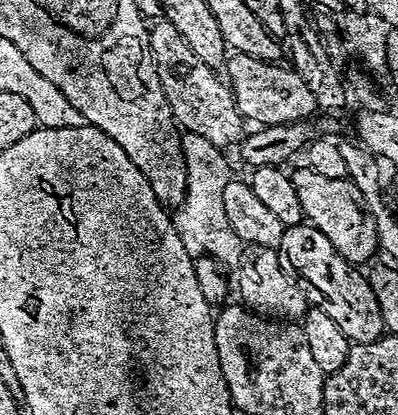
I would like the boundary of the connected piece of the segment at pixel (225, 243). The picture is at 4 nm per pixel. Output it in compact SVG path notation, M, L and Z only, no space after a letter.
M181 133L180 147L186 160L186 196L174 210L178 236L188 254L213 258L224 268L235 267L240 259L242 243L234 228L230 228L230 220L226 220L226 208L222 205L222 192L226 192L226 184L234 180L232 166L224 159L225 151L210 144L210 140L202 136Z

